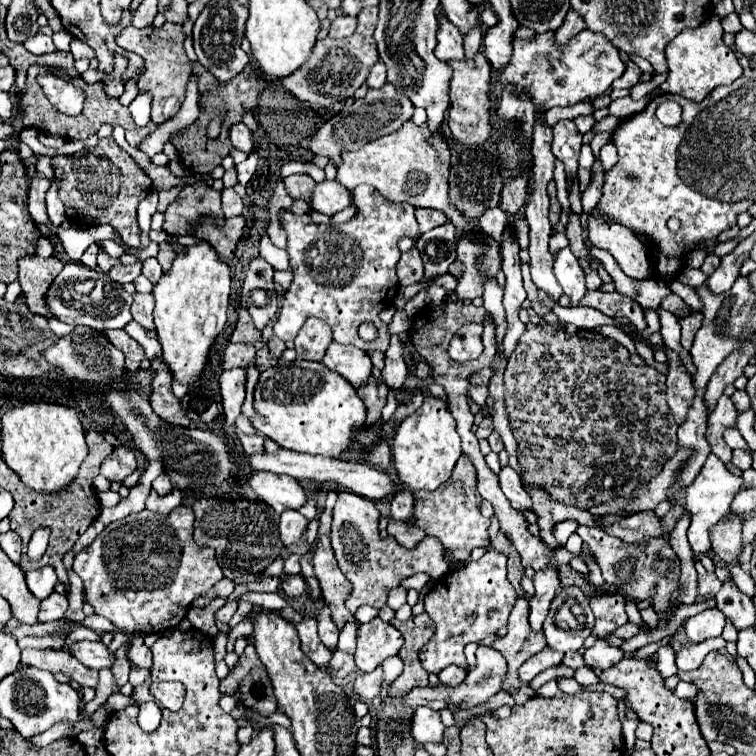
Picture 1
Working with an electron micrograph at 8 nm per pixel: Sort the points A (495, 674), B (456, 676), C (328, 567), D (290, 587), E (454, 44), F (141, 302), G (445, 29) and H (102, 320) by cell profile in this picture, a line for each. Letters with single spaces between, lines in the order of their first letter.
A
B
C
D
E G
F
H

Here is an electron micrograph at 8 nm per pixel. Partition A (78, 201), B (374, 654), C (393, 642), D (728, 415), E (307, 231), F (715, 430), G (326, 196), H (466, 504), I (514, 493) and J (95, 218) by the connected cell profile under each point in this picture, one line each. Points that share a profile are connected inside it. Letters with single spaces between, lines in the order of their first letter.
A J
B C
D F
E
G
H
I

